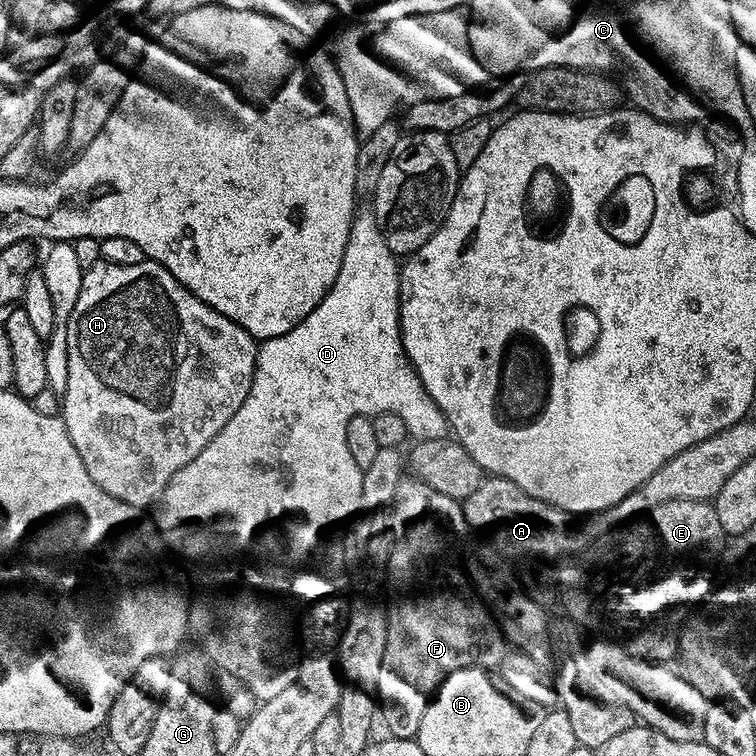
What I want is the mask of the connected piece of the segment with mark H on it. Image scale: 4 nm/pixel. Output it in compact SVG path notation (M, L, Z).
M147 258L134 266L118 266L100 259L94 266L83 269L78 302L68 318L67 326L69 377L62 397L62 419L70 434L70 442L74 442L74 450L78 450L78 458L86 466L90 478L94 478L94 482L98 482L110 498L118 498L118 502L126 502L141 510L151 509L159 500L162 490L166 490L170 478L174 478L186 462L194 462L194 458L206 450L206 442L210 442L210 438L214 438L214 434L218 434L218 430L234 418L238 406L246 402L246 394L250 394L250 386L254 382L258 341L255 336L242 330L242 326L218 314L218 310L206 306L206 302L186 290L186 286L182 286L178 278L174 278L174 274L170 274L170 270L163 268L157 260Z

